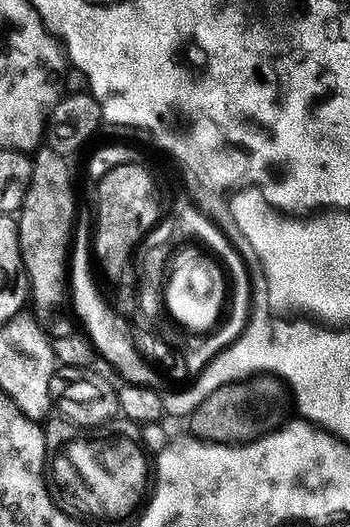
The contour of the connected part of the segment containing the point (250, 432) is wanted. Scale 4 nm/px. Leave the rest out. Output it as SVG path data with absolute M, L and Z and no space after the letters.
M254 374L219 386L188 417L188 431L215 444L240 446L276 432L291 412L291 393L284 380L272 374Z

